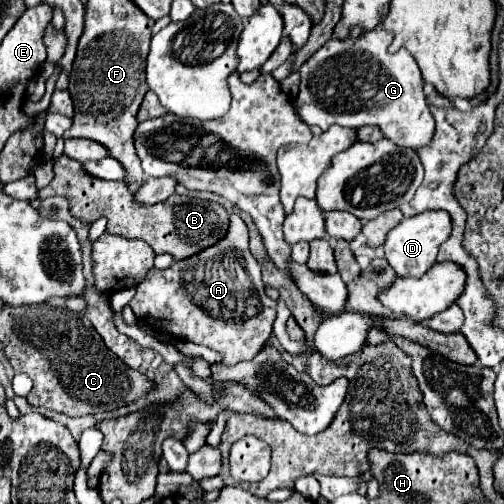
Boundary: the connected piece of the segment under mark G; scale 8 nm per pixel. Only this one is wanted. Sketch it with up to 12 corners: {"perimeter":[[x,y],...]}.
{"perimeter":[[390,32],[330,40],[300,66],[298,116],[434,138],[422,74]]}

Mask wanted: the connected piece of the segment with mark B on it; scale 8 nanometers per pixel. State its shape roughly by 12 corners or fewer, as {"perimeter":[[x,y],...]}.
{"perimeter":[[62,154],[38,199],[64,196],[82,222],[188,258],[226,234],[218,202],[138,204]]}

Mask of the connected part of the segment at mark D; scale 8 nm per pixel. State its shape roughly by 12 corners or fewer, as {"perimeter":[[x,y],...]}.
{"perimeter":[[444,210],[404,218],[386,260],[402,278],[424,276],[450,238]]}

